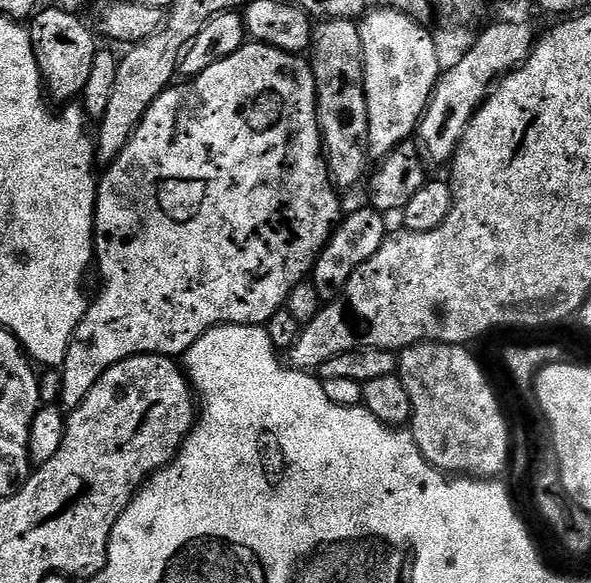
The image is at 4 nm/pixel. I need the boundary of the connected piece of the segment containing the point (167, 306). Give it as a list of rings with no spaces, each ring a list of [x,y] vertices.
[[[245,44],[238,52],[210,64],[195,78],[179,84],[181,86],[169,85],[140,115],[128,142],[111,159],[109,166],[112,167],[95,187],[90,242],[94,247],[94,270],[96,266],[100,273],[100,291],[96,294],[96,302],[87,303],[82,320],[76,323],[76,330],[64,349],[60,378],[58,374],[58,390],[69,398],[69,403],[75,404],[84,397],[84,393],[96,383],[96,375],[100,371],[134,354],[180,356],[193,339],[214,326],[267,324],[276,315],[276,311],[283,307],[289,291],[299,282],[305,281],[317,254],[328,243],[333,230],[341,221],[341,195],[332,185],[328,177],[328,163],[324,161],[316,115],[316,81],[307,57],[275,50],[272,46]]]

